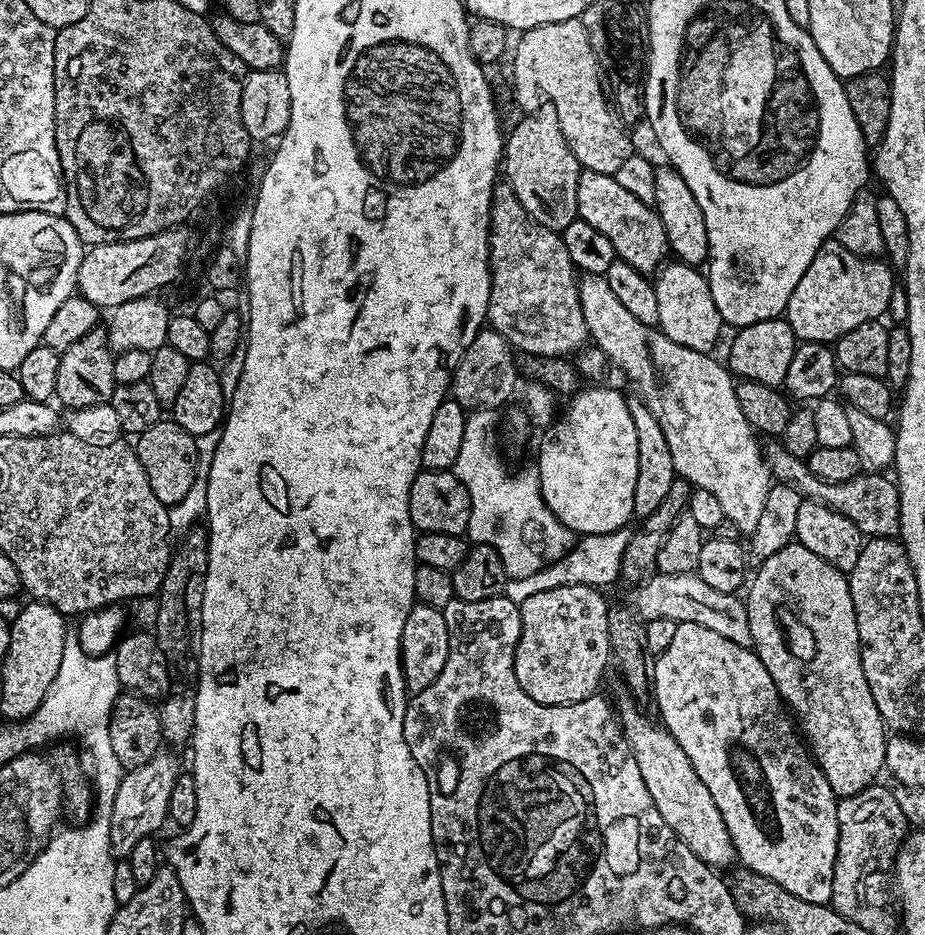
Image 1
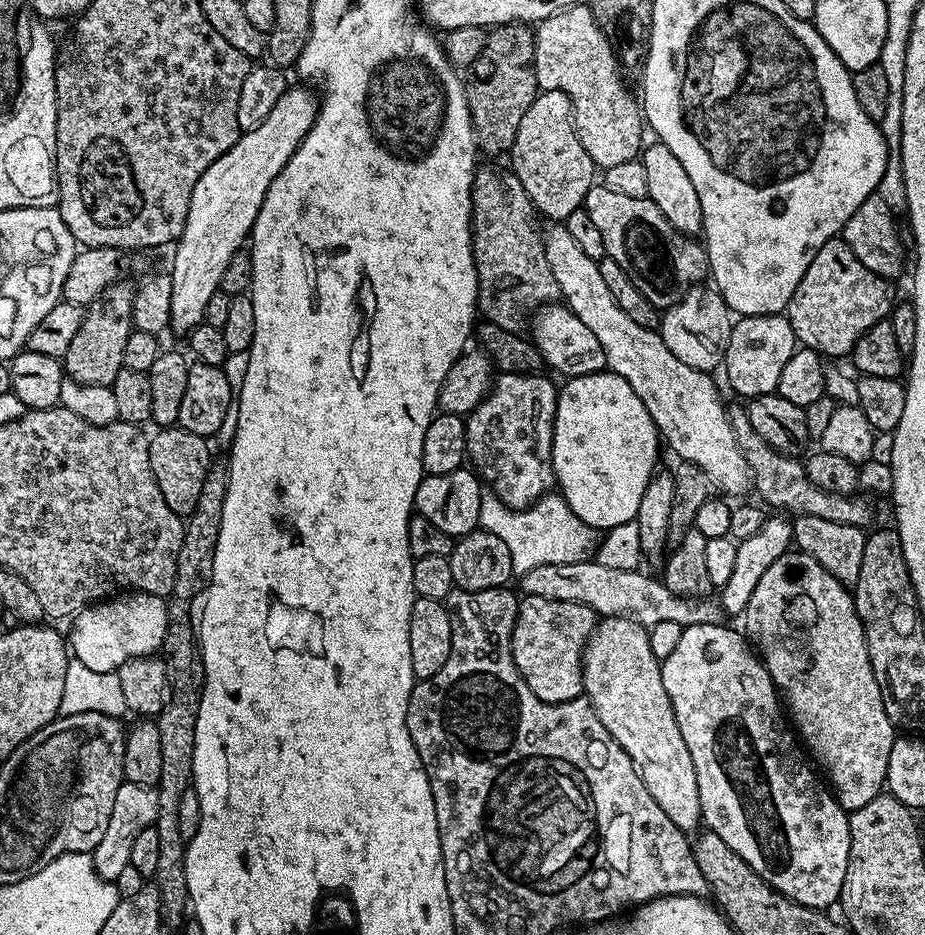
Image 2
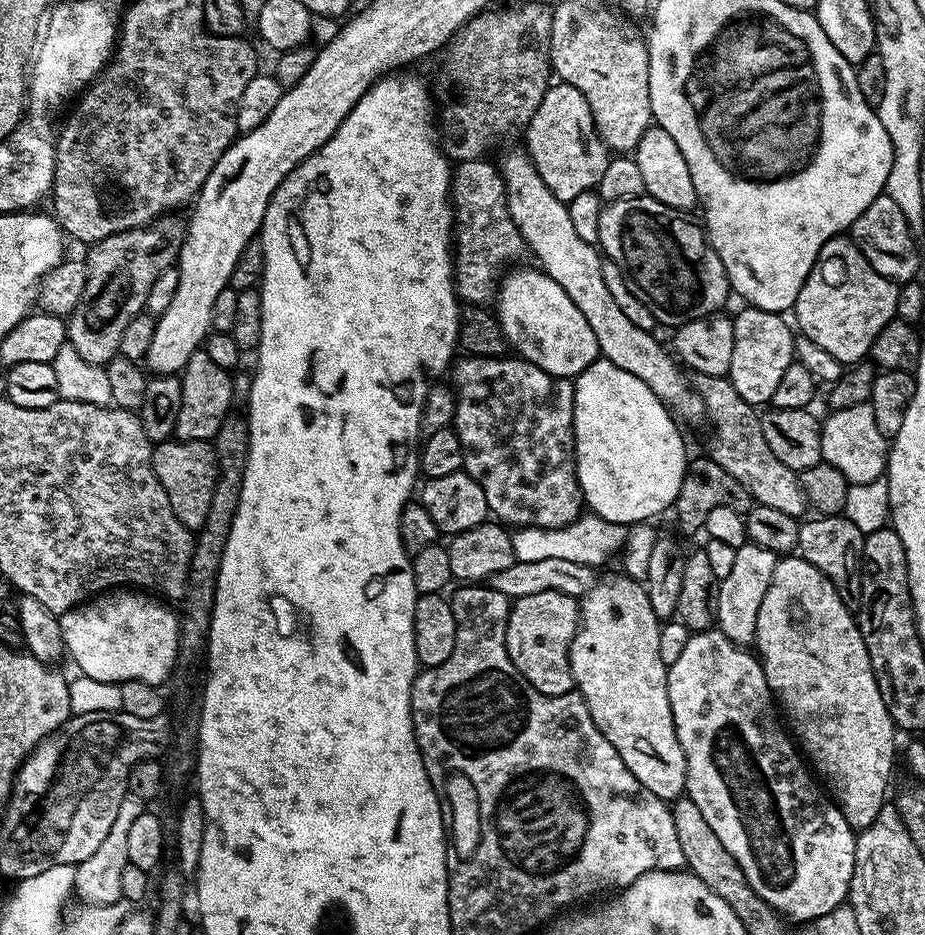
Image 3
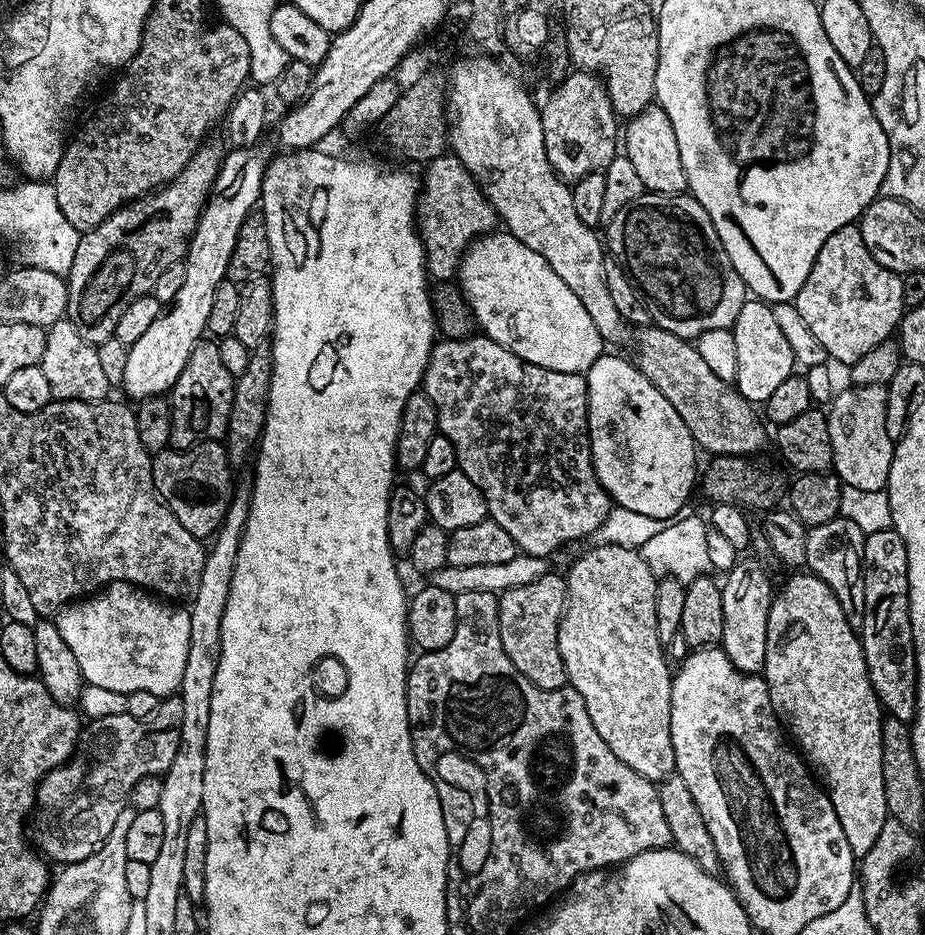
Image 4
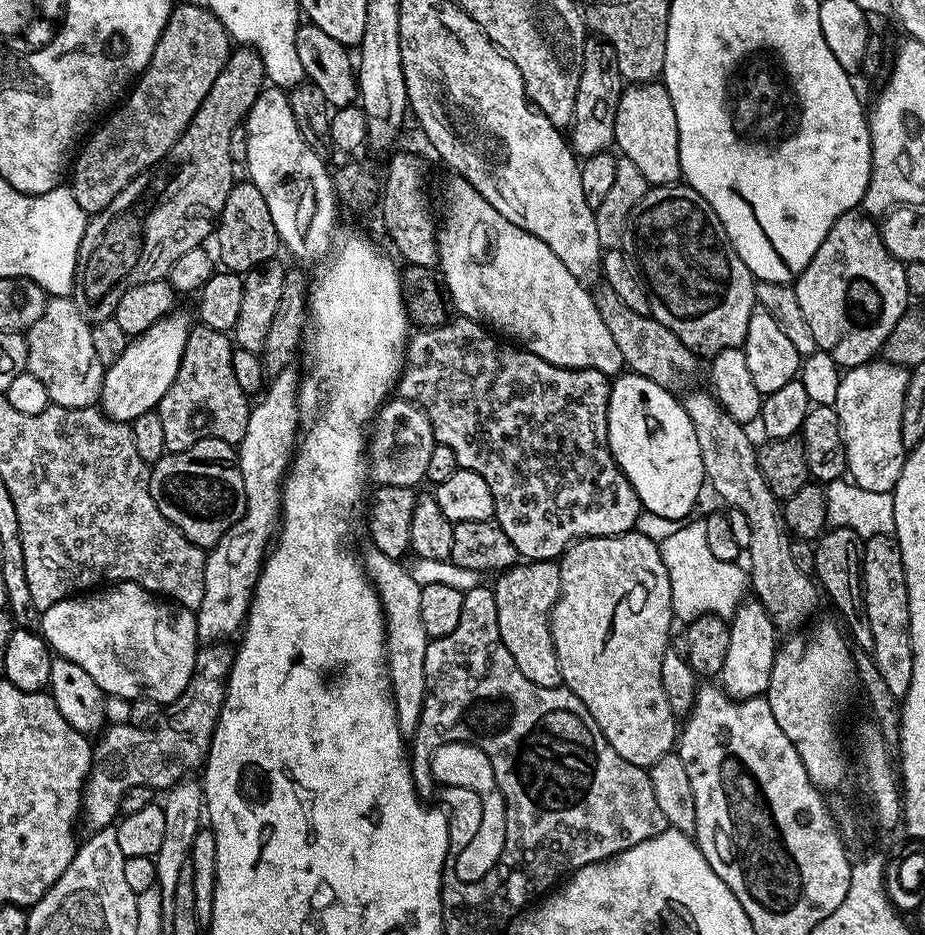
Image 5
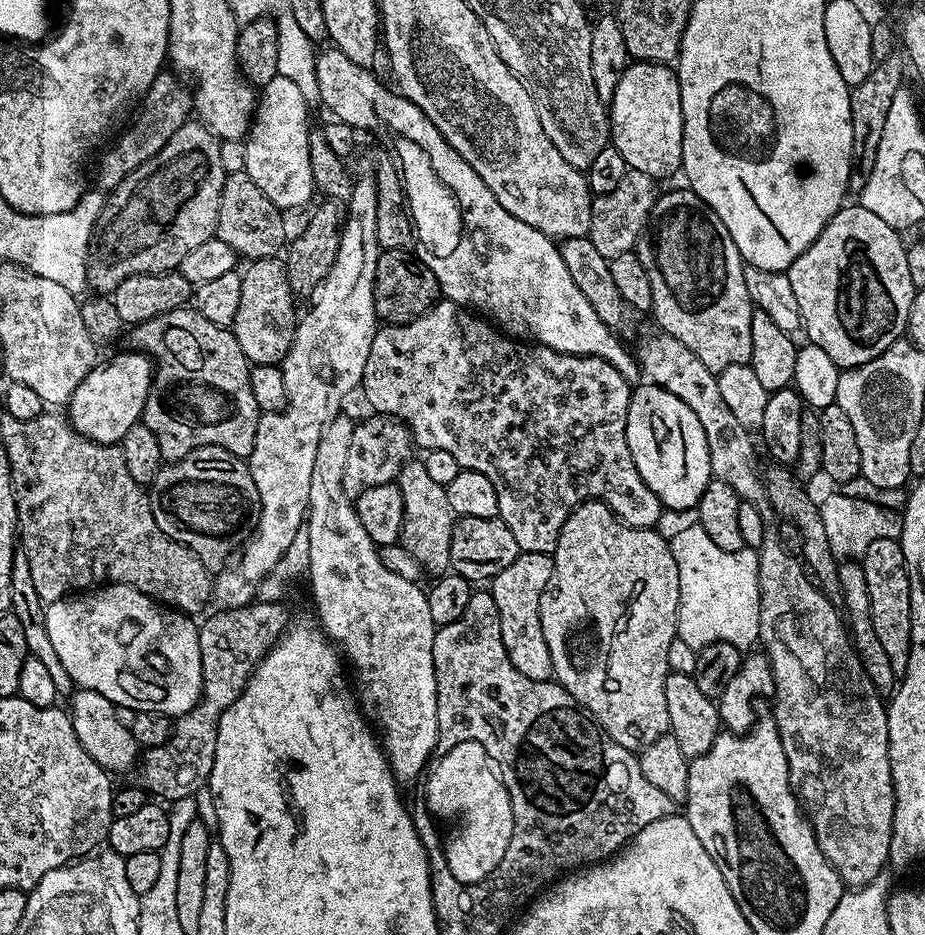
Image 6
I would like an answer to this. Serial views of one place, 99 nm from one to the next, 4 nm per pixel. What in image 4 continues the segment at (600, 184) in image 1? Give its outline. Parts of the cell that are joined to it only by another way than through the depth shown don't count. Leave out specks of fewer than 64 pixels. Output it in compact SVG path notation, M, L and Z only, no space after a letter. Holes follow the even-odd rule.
M645 190L630 202L630 206L622 206L622 210L607 221L607 227L607 251L624 265L631 276L636 291L644 297L655 327L670 330L683 340L691 341L710 330L732 327L738 318L738 310L742 310L744 305L746 289L738 270L734 270L734 262L730 262L730 254L726 254L718 238L718 230L714 230L714 222L710 222L710 214L706 214L704 207L692 195L667 196Z

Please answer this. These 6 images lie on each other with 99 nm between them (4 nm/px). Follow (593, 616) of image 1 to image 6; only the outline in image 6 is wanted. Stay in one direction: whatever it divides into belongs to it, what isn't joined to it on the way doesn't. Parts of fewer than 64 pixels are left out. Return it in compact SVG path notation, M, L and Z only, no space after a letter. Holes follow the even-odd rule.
M521 552L502 574L492 577L490 591L494 598L494 606L498 606L498 622L502 630L502 646L506 646L506 654L518 670L518 674L526 674L531 680L552 680L552 659L550 646L546 646L546 638L542 634L542 618L540 617L540 600L549 591L556 575L556 561L546 552Z

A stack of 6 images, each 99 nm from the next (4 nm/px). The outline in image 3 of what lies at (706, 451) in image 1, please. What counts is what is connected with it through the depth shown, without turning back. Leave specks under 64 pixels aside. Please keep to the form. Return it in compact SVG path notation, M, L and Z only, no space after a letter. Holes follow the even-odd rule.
M527 151L510 153L504 161L499 161L498 167L504 176L510 218L514 218L514 226L518 226L527 251L540 259L538 264L543 272L554 278L554 282L558 282L558 286L570 294L570 302L582 310L586 322L590 322L590 330L594 330L594 338L598 338L600 356L614 362L614 366L622 366L622 370L630 370L634 378L642 378L642 382L646 382L646 386L658 394L677 421L685 425L703 421L706 416L704 403L695 388L690 386L689 377L684 377L685 369L677 363L669 349L668 353L655 340L657 337L653 333L634 326L634 322L622 314L618 302L614 302L610 290L606 290L606 278L602 278L600 265L601 253L593 245L582 242L582 238L574 231L567 203L550 194L550 186L542 182Z

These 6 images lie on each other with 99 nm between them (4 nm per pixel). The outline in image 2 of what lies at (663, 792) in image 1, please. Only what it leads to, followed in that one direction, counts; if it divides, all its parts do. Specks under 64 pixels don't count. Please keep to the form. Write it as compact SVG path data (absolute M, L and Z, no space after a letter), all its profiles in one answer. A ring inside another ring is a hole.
M624 616L603 617L584 647L583 695L588 697L602 726L606 726L618 746L626 750L654 802L666 810L666 818L670 818L670 822L674 822L681 832L688 834L699 829L702 824L698 778L694 774L694 758L690 758L690 750L686 750L686 742L682 742L682 730L678 730L674 706L666 694L666 686L662 686L661 663L651 650L649 629L644 625L627 620Z

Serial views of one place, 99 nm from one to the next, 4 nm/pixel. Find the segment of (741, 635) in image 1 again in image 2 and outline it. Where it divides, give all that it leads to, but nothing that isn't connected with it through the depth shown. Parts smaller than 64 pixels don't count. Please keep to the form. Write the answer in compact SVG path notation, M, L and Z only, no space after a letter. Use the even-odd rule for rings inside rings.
M594 558L569 564L536 566L534 570L519 577L519 591L524 596L550 598L558 602L582 602L593 608L601 617L624 616L644 625L647 629L658 622L678 622L683 626L690 624L723 624L726 613L712 598L693 598L674 594L664 584L663 579L647 576L644 570L613 570L602 566Z

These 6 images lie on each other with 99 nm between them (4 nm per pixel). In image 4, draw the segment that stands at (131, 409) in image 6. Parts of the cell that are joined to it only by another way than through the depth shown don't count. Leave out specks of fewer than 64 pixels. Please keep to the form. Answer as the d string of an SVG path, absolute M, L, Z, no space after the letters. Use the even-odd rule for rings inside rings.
M256 146L232 148L225 155L224 164L204 204L198 226L188 241L188 255L182 261L186 270L182 290L178 290L171 304L161 311L158 318L154 318L146 334L142 334L142 338L138 338L138 342L129 347L122 391L134 398L133 401L139 402L146 397L169 393L182 372L182 366L186 366L186 358L190 358L194 346L205 335L210 309L214 306L214 294L227 277L234 242L238 240L238 230L242 230L242 222L253 215L255 208L252 207L260 204L264 171L270 163L269 157L264 157L260 150Z

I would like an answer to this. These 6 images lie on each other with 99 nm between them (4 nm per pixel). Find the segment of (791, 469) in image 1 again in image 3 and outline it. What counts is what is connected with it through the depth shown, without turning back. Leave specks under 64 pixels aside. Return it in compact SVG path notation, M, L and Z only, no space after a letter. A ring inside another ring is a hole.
M697 372L691 377L690 384L704 403L707 423L712 423L712 441L707 452L711 460L718 462L730 478L738 478L756 504L782 510L795 518L803 517L803 512L809 511L810 505L800 485L800 477L790 470L790 466L782 466L782 462L774 458L770 446L766 446L760 412L753 404L746 402L738 390L734 390L727 376L707 376Z

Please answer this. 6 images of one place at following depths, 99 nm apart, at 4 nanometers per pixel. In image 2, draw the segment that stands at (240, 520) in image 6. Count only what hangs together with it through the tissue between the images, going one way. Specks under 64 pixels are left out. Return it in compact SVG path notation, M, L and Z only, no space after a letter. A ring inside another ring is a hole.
M173 426L171 428L160 428L157 431L157 436L154 435L148 441L148 449L150 450L150 470L154 470L154 482L158 482L158 490L162 490L162 498L166 498L166 506L170 506L170 510L174 510L174 514L181 518L187 518L190 513L194 510L194 506L198 503L198 494L202 494L202 482L206 482L208 477L208 470L210 465L213 463L213 453L208 450L208 442L205 437L199 436L198 434L190 434L190 430L179 426Z

